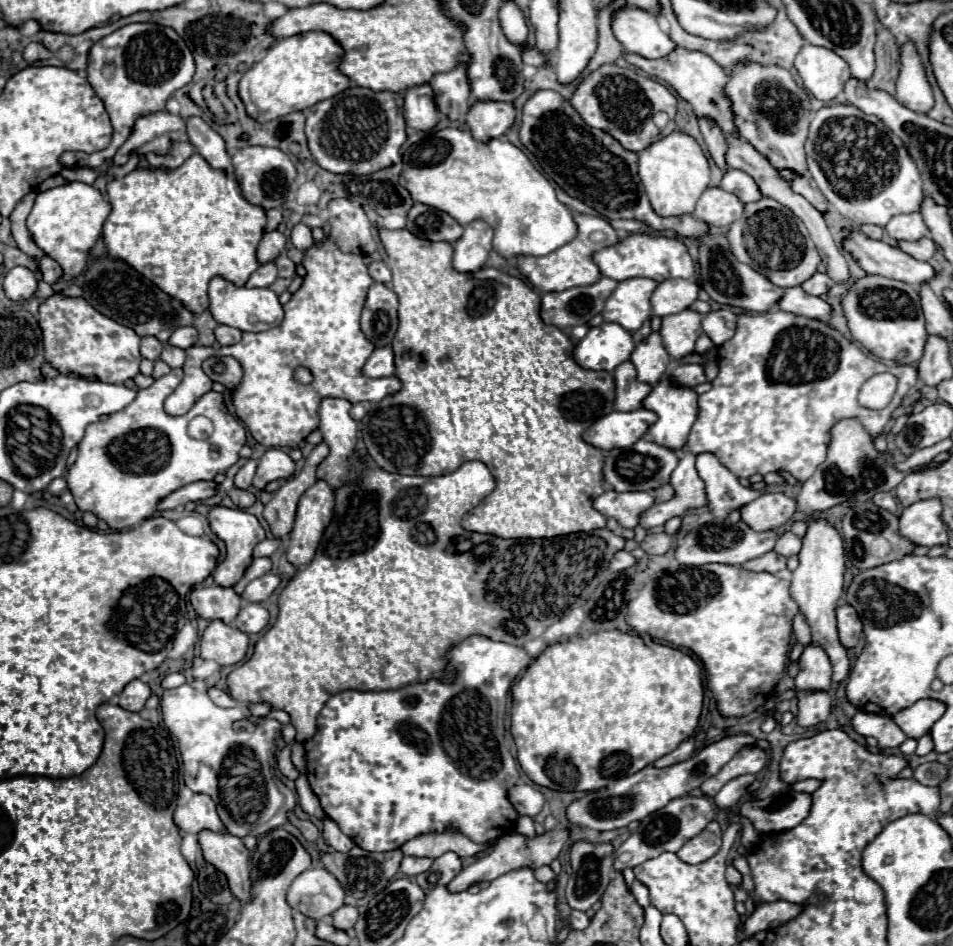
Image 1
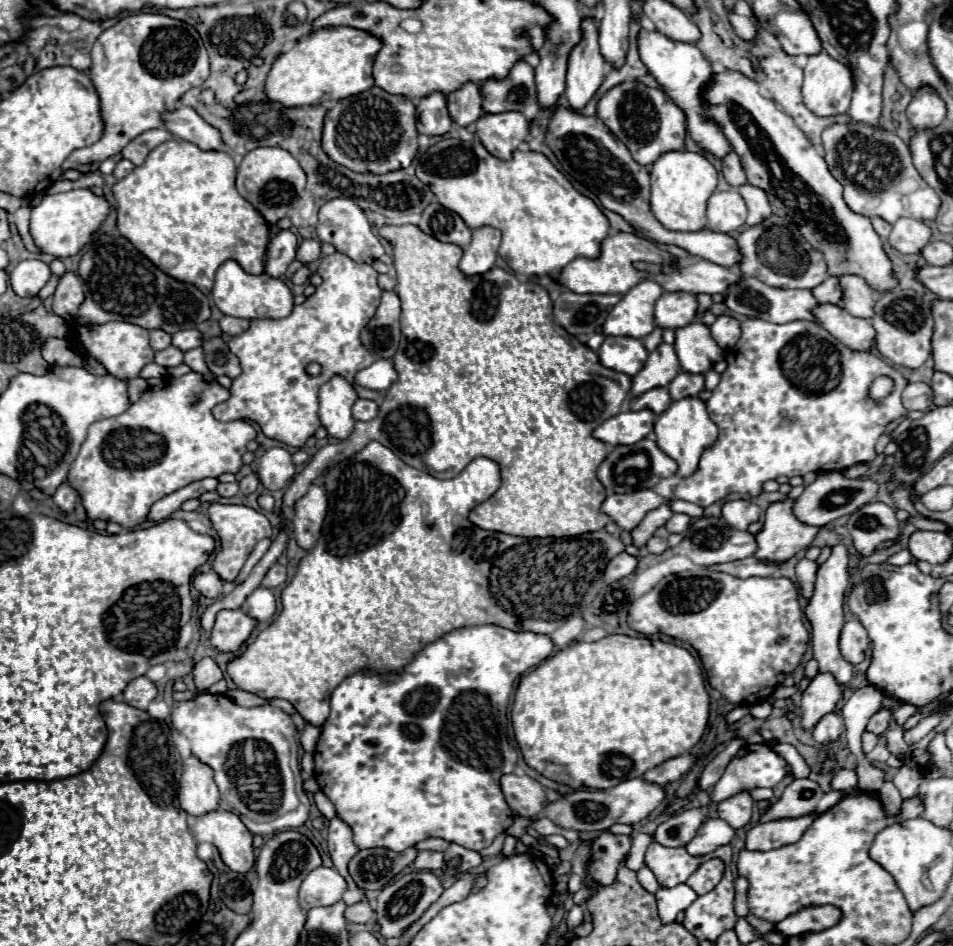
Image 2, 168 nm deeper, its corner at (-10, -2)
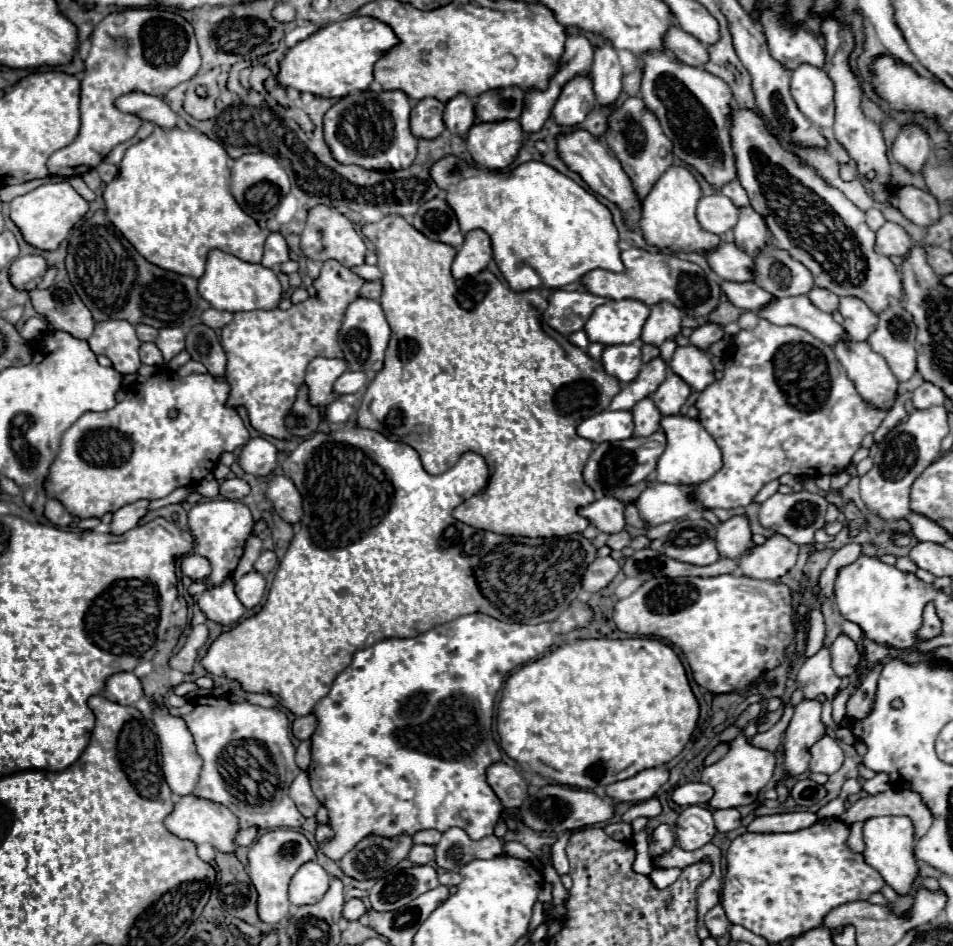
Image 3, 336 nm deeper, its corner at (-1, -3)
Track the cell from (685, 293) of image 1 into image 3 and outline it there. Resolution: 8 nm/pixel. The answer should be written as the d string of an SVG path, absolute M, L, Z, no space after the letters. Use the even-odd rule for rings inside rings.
M660 302L652 306L640 340L644 344L660 346L664 340L670 340L680 332L682 328L680 322L682 322L682 312L670 302Z

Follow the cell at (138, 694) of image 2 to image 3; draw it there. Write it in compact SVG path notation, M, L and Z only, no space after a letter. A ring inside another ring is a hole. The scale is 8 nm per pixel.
M118 672L118 674L112 674L112 676L106 680L104 696L106 696L108 700L112 700L112 702L130 706L130 704L134 704L136 700L140 700L142 694L144 694L142 684L140 684L140 680L138 680L132 672Z

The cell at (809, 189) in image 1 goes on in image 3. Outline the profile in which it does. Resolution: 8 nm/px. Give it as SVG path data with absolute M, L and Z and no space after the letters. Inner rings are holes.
M734 108L732 112L732 146L736 154L736 166L738 166L738 180L742 188L750 196L752 208L764 218L772 242L776 248L782 248L794 256L794 260L802 262L814 276L816 286L826 288L834 292L836 296L854 296L866 302L866 306L878 314L884 312L890 306L890 300L904 300L900 274L896 272L896 266L890 262L888 256L874 252L874 232L866 226L864 212L858 210L840 190L828 186L822 178L814 174L814 170L806 164L802 164L792 152L784 150L776 136L772 136L766 128L766 122L754 114L752 110L740 110Z

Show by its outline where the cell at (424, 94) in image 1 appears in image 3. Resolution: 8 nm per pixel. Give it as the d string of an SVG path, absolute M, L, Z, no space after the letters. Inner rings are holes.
M434 98L420 100L412 108L412 116L410 116L410 126L414 136L426 138L426 140L438 138L446 130L442 122L442 114L444 114L444 104L440 100L434 100Z

